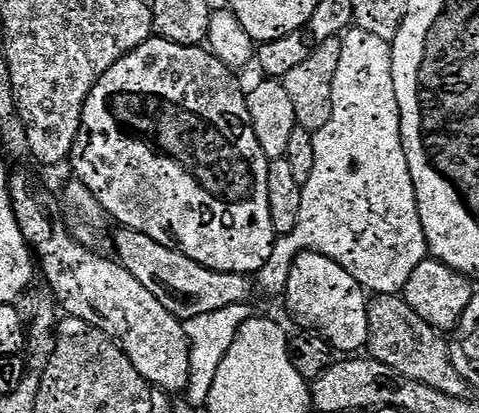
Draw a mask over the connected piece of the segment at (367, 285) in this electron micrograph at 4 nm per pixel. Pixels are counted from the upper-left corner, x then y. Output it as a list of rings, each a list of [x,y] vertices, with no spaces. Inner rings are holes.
[[[358,25],[352,26],[341,38],[341,62],[337,65],[337,77],[333,77],[333,97],[331,98],[333,113],[329,117],[329,125],[325,129],[314,132],[315,140],[313,141],[313,173],[309,181],[303,187],[301,193],[301,217],[297,217],[297,229],[288,235],[280,235],[276,238],[273,245],[273,253],[269,253],[269,261],[257,273],[257,287],[267,295],[282,296],[287,290],[289,273],[293,261],[302,253],[302,251],[316,251],[317,253],[337,261],[349,277],[356,279],[363,290],[376,295],[398,295],[402,292],[403,286],[409,281],[413,269],[421,265],[423,259],[428,258],[429,252],[427,242],[425,241],[425,229],[421,229],[421,217],[417,209],[417,193],[413,189],[413,177],[409,173],[409,161],[405,157],[403,148],[403,138],[401,137],[401,113],[397,105],[397,89],[393,89],[393,57],[391,56],[390,42],[375,34],[361,29]]]

